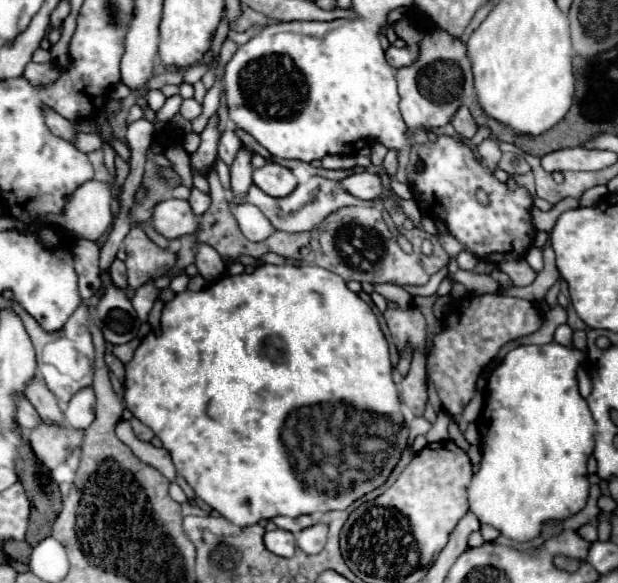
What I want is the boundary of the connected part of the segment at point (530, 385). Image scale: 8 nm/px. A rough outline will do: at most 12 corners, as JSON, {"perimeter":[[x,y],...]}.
{"perimeter":[[519,345],[485,391],[469,509],[517,543],[585,507],[581,351]]}

